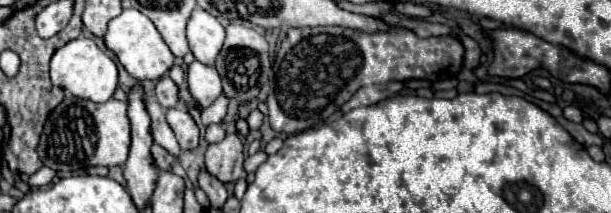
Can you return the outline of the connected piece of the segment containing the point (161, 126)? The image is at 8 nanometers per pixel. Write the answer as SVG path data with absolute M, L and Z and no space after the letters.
M152 98L146 102L146 106L148 106L150 118L152 118L152 136L154 136L154 142L160 144L168 154L172 154L172 156L178 158L180 156L180 146L176 142L176 136L174 136L172 128L168 126L168 122L164 118L164 110Z

